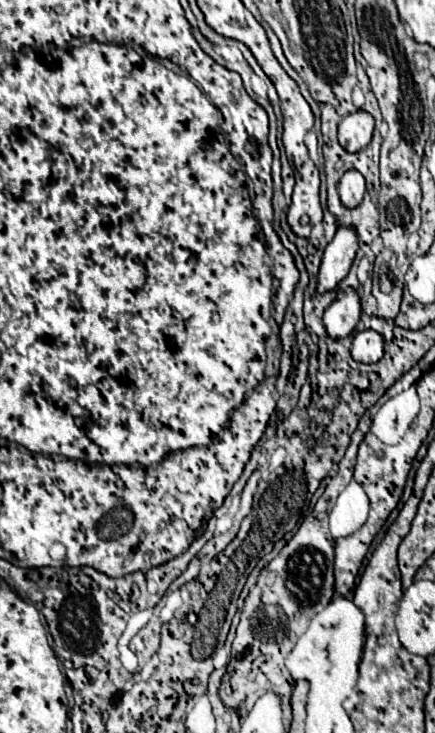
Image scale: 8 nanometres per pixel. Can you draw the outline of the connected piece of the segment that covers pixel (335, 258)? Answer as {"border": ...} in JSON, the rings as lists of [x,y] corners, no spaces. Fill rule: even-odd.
{"border":[[[338,226],[332,242],[324,250],[318,274],[320,292],[328,292],[338,286],[338,282],[348,274],[356,252],[358,252],[358,234],[354,232],[354,228]]]}

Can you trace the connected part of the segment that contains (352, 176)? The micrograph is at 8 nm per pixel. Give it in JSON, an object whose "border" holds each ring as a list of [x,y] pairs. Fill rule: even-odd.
{"border":[[[346,170],[338,182],[338,192],[340,192],[340,200],[344,206],[348,206],[348,208],[358,206],[366,192],[364,176],[358,170]]]}

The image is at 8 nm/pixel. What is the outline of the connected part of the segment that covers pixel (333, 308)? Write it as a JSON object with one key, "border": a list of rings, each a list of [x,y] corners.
{"border":[[[346,288],[324,312],[324,326],[332,338],[346,338],[360,320],[360,298],[354,288]]]}

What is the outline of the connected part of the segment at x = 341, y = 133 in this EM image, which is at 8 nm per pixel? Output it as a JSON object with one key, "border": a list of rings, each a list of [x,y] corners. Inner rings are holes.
{"border":[[[356,110],[348,114],[338,126],[338,140],[344,150],[358,152],[368,146],[374,132],[374,118],[366,110]]]}

